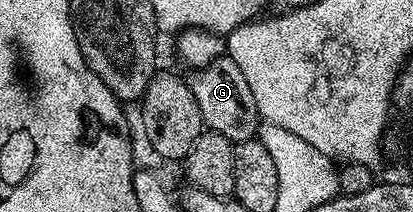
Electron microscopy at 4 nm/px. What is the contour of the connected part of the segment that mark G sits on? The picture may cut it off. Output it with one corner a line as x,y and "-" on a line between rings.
227,56
215,58
209,66
197,69
190,85
194,92
194,100
198,100
198,108
202,112
202,120
207,129
226,136
233,144
245,142
257,137
260,129
261,117
254,104
254,95
246,85
238,64

